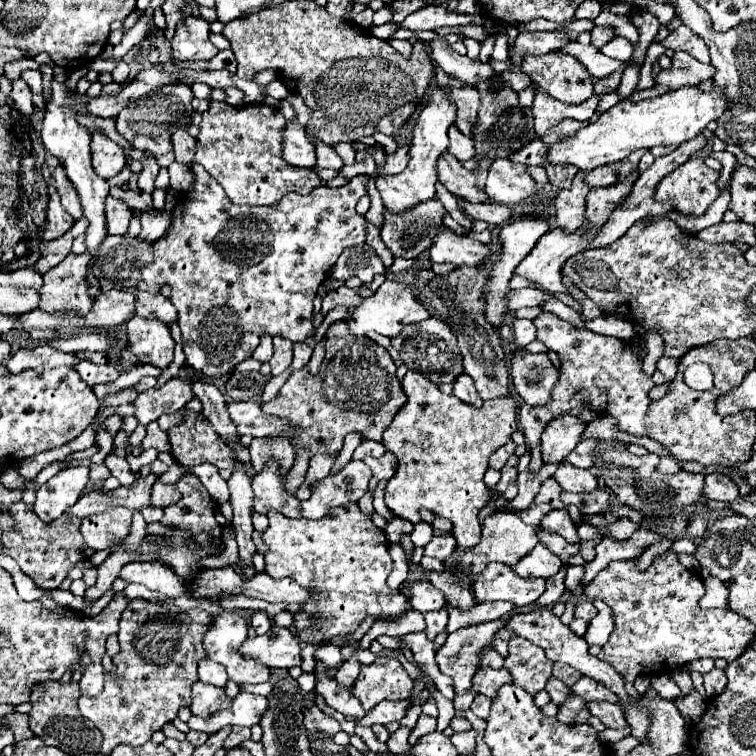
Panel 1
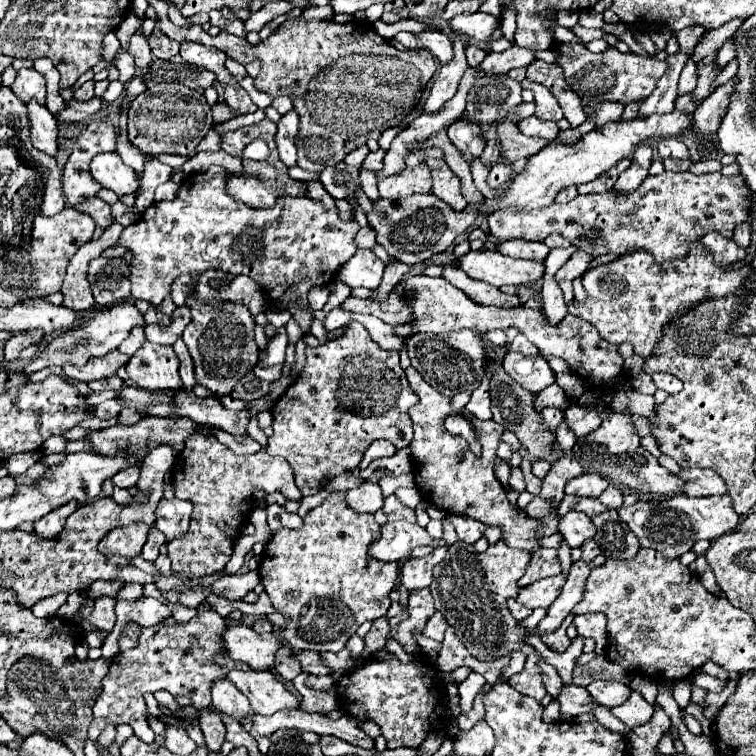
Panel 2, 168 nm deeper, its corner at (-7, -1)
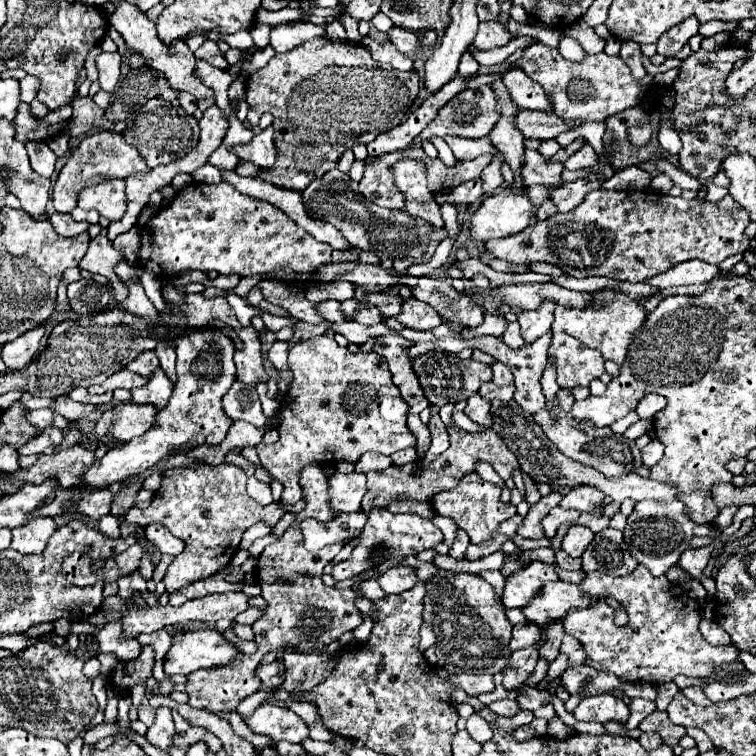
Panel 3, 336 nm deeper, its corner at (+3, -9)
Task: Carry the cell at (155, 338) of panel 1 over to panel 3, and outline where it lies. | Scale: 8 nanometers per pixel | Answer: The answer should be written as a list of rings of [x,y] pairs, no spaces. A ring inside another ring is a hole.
[[[158,369],[146,383],[146,387],[134,389],[132,391],[132,401],[134,403],[150,403],[156,409],[164,409],[168,405],[168,399],[172,395],[174,383],[166,377],[162,369]]]

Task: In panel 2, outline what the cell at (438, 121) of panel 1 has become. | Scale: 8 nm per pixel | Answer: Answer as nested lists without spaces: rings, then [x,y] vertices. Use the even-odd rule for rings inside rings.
[[[454,39],[454,59],[448,65],[444,65],[438,77],[434,79],[430,97],[424,105],[424,113],[438,113],[444,107],[444,103],[454,97],[454,91],[458,91],[462,71],[466,69],[464,49],[466,49],[466,43],[462,39]]]

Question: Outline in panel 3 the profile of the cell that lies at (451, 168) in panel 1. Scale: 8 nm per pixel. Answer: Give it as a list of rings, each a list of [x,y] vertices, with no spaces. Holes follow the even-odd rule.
[[[404,159],[394,165],[394,187],[404,195],[404,211],[424,219],[434,229],[444,227],[440,205],[426,187],[426,165],[414,159]]]

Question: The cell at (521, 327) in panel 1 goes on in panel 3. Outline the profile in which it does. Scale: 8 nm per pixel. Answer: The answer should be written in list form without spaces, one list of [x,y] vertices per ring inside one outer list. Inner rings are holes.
[[[494,363],[492,365],[492,371],[494,371],[494,383],[496,385],[502,385],[502,387],[506,387],[508,383],[514,383],[514,377],[512,377],[512,373],[510,373],[510,369],[504,365],[504,363]]]

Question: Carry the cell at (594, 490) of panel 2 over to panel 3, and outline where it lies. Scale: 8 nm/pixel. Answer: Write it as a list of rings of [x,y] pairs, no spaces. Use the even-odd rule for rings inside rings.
[[[580,485],[570,489],[562,501],[560,507],[564,509],[574,509],[580,513],[596,513],[602,515],[602,507],[604,507],[604,495],[600,491],[596,491],[596,487],[592,485]]]

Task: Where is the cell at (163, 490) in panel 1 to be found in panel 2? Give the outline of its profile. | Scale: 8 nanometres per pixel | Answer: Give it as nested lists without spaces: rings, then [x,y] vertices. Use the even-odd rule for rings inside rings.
[[[162,499],[156,507],[156,527],[166,535],[166,539],[182,537],[188,531],[188,521],[192,513],[192,503],[182,499]]]

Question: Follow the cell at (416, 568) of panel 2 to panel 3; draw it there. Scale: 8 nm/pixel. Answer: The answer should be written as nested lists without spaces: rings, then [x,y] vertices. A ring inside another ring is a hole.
[[[392,567],[378,577],[378,585],[384,593],[402,593],[418,583],[414,567]]]

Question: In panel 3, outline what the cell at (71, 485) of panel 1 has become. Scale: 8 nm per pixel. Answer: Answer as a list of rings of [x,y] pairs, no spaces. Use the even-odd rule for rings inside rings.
[[[32,519],[32,523],[24,523],[24,527],[12,529],[12,543],[10,549],[30,555],[30,553],[42,553],[50,535],[56,531],[54,519]]]

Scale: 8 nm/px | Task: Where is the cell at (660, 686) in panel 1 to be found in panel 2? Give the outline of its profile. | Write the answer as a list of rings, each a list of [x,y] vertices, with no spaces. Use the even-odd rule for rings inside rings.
[[[678,681],[676,683],[676,687],[674,687],[674,699],[676,699],[676,703],[684,709],[686,705],[688,705],[688,701],[690,701],[690,693],[692,693],[692,687],[690,687],[690,683],[686,683],[686,681]]]

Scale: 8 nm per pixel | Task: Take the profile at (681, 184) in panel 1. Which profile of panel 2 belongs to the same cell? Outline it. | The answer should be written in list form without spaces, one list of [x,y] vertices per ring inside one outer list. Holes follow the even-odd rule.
[[[664,171],[656,177],[648,175],[646,181],[628,195],[618,195],[614,191],[590,193],[576,195],[568,203],[554,201],[550,207],[540,207],[538,211],[494,211],[488,215],[488,225],[492,237],[498,241],[544,241],[550,233],[558,231],[570,239],[572,245],[594,257],[610,251],[626,255],[636,249],[646,249],[662,263],[686,257],[688,241],[694,241],[710,231],[732,237],[736,223],[748,219],[746,209],[750,203],[752,193],[742,175],[724,177],[720,173],[694,175],[690,171]]]

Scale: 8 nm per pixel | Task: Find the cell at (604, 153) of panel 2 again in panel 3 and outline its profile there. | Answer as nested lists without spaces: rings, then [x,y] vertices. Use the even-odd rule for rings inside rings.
[[[502,187],[496,195],[482,201],[470,221],[470,237],[474,241],[500,239],[520,233],[528,227],[536,207],[528,201],[528,189]]]

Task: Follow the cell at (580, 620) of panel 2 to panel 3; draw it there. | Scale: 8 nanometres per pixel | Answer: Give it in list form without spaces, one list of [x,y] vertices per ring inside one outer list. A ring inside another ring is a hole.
[[[564,635],[560,653],[564,653],[564,655],[568,657],[568,667],[582,665],[584,659],[586,659],[586,653],[584,653],[584,649],[582,649],[582,643],[578,643],[578,641],[576,641],[574,637],[570,637],[570,635]]]

